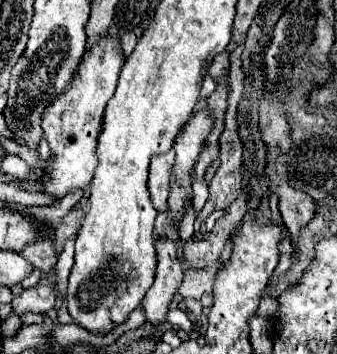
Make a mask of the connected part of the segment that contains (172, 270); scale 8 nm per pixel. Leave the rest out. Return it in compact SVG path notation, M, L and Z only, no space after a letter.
M156 239L156 253L158 253L156 277L142 301L146 323L150 323L154 331L158 331L160 325L166 321L166 313L170 311L168 305L178 293L178 287L182 285L182 277L184 277L174 241Z

